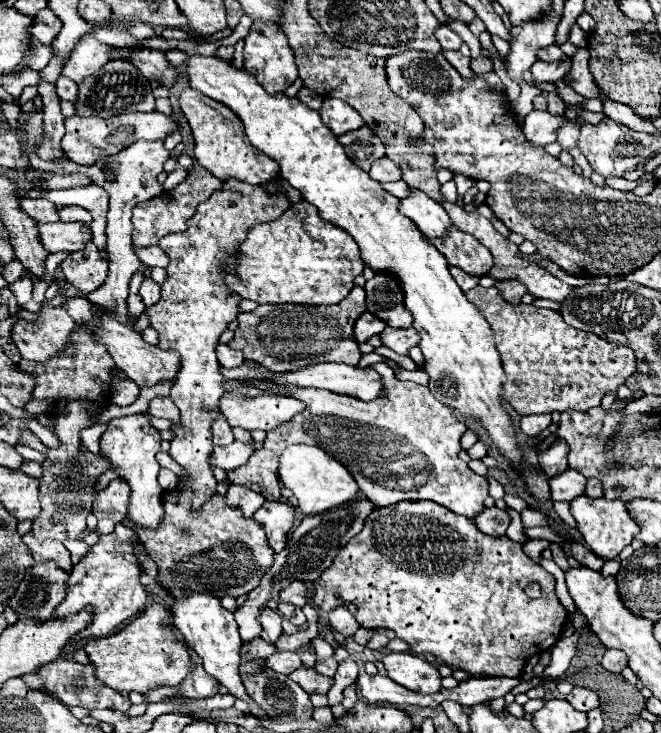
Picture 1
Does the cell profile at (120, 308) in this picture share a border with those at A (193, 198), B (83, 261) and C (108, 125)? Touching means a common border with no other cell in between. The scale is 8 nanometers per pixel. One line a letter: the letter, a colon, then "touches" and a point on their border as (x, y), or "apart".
A: touches (132, 215)
B: touches (104, 281)
C: touches (120, 149)

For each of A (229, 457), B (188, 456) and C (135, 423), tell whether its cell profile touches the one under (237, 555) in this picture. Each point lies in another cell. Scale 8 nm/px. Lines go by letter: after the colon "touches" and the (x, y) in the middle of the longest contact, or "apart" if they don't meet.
A: apart
B: touches (192, 497)
C: touches (162, 517)

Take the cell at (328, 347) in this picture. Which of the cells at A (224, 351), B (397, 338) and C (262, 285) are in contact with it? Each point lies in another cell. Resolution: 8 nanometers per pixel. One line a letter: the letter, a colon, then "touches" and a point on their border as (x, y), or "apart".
A: touches (237, 349)
B: apart
C: touches (308, 304)

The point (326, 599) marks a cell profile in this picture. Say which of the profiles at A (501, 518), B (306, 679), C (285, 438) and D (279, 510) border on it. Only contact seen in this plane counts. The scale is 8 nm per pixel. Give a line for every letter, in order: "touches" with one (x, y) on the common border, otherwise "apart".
A: touches (486, 533)
B: apart
C: touches (431, 501)
D: apart

